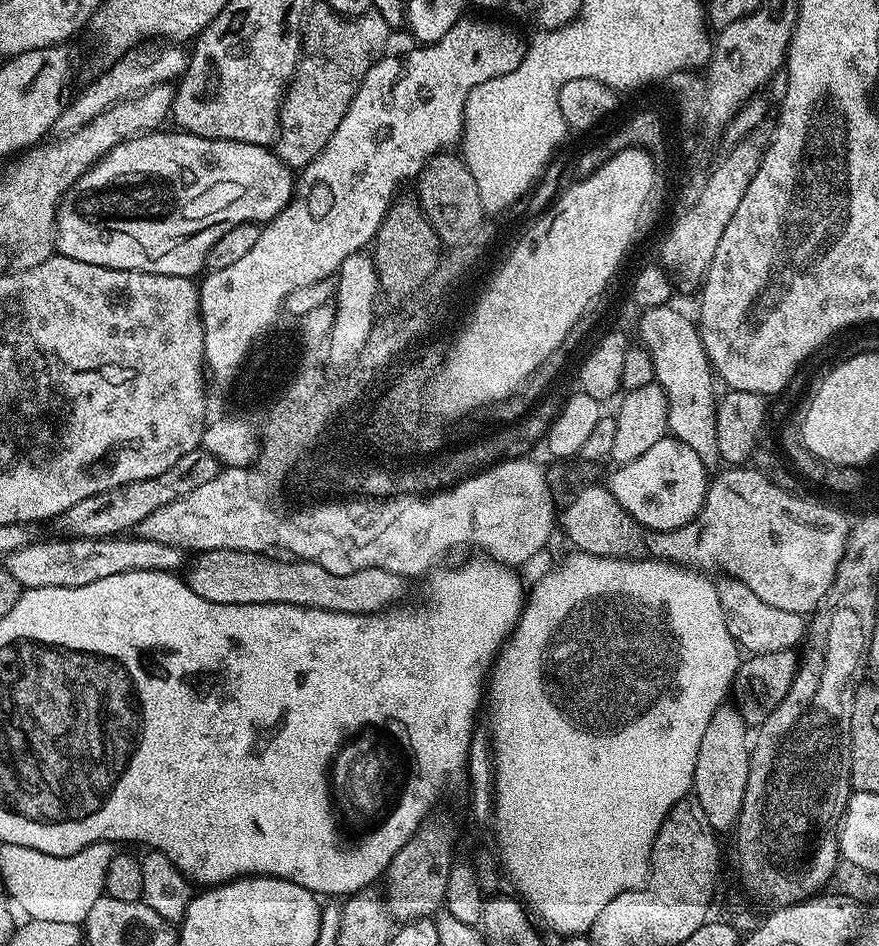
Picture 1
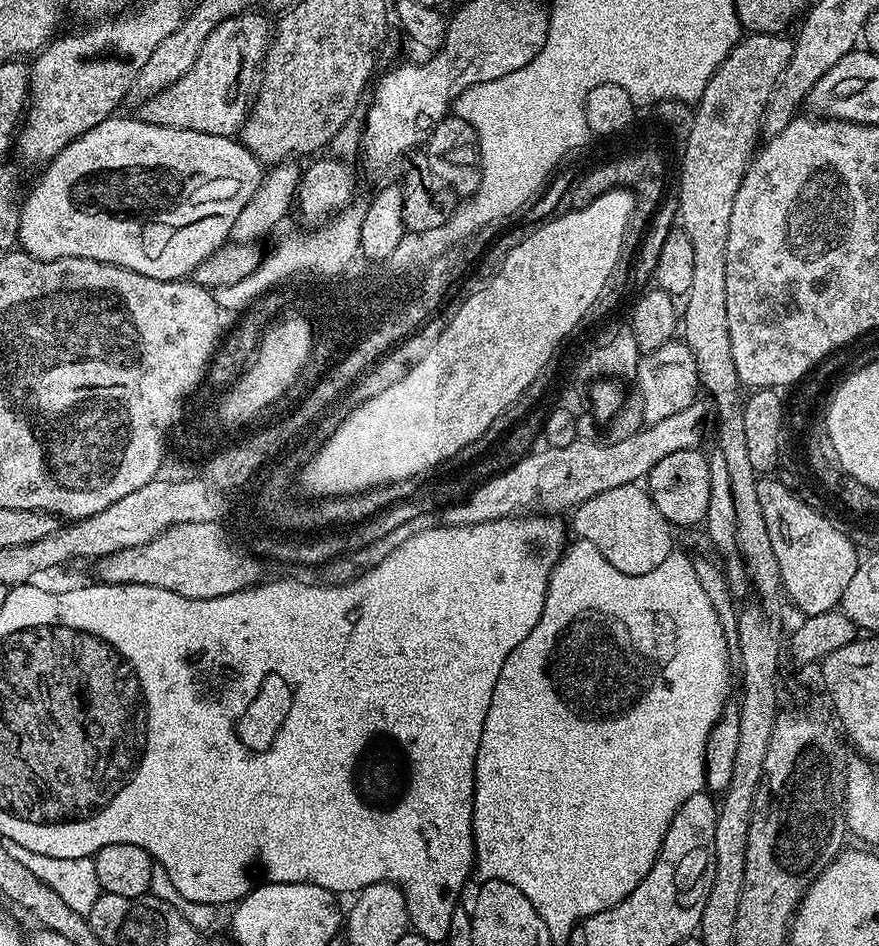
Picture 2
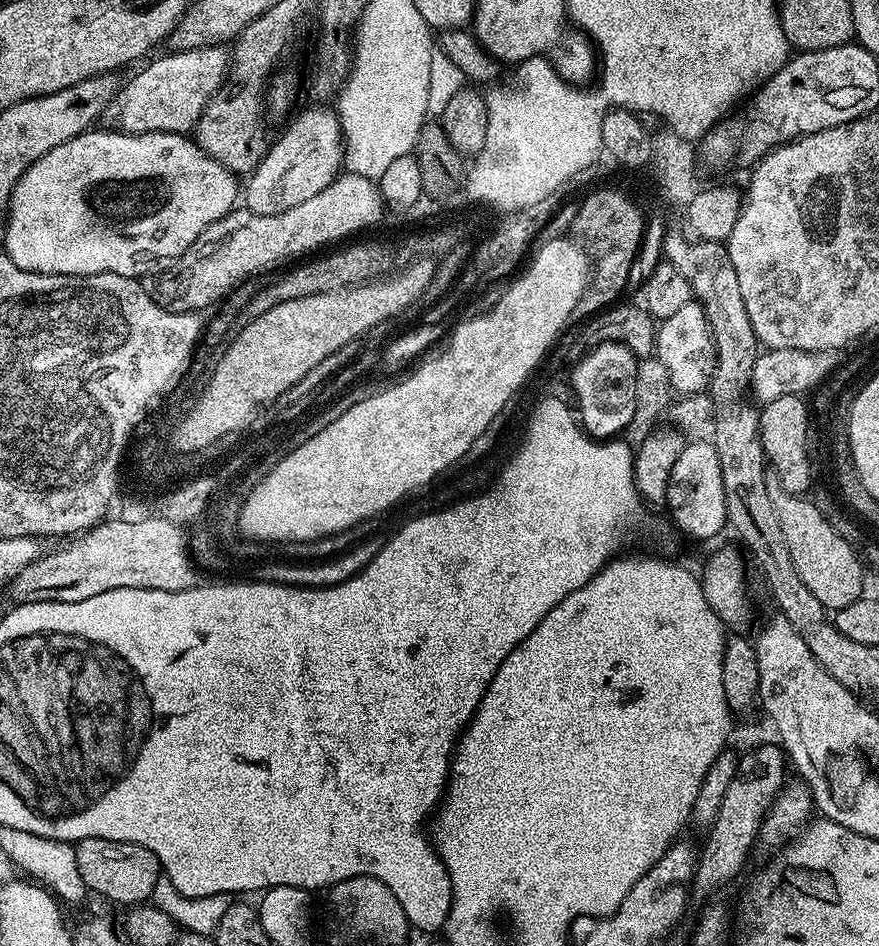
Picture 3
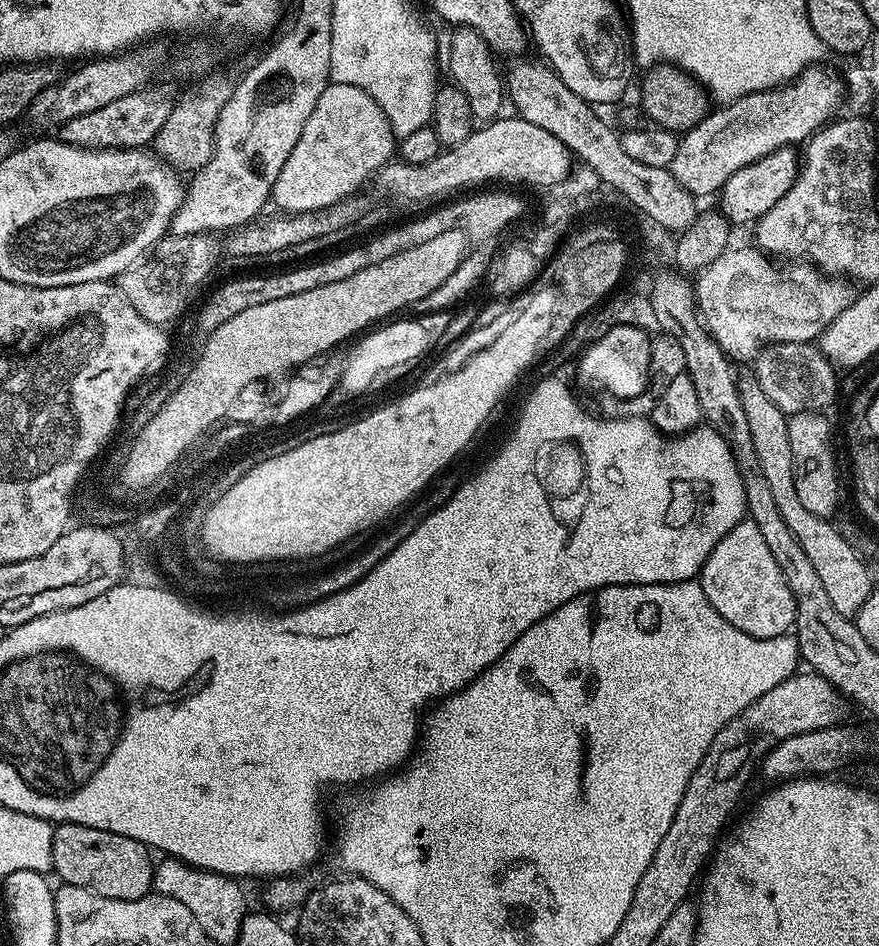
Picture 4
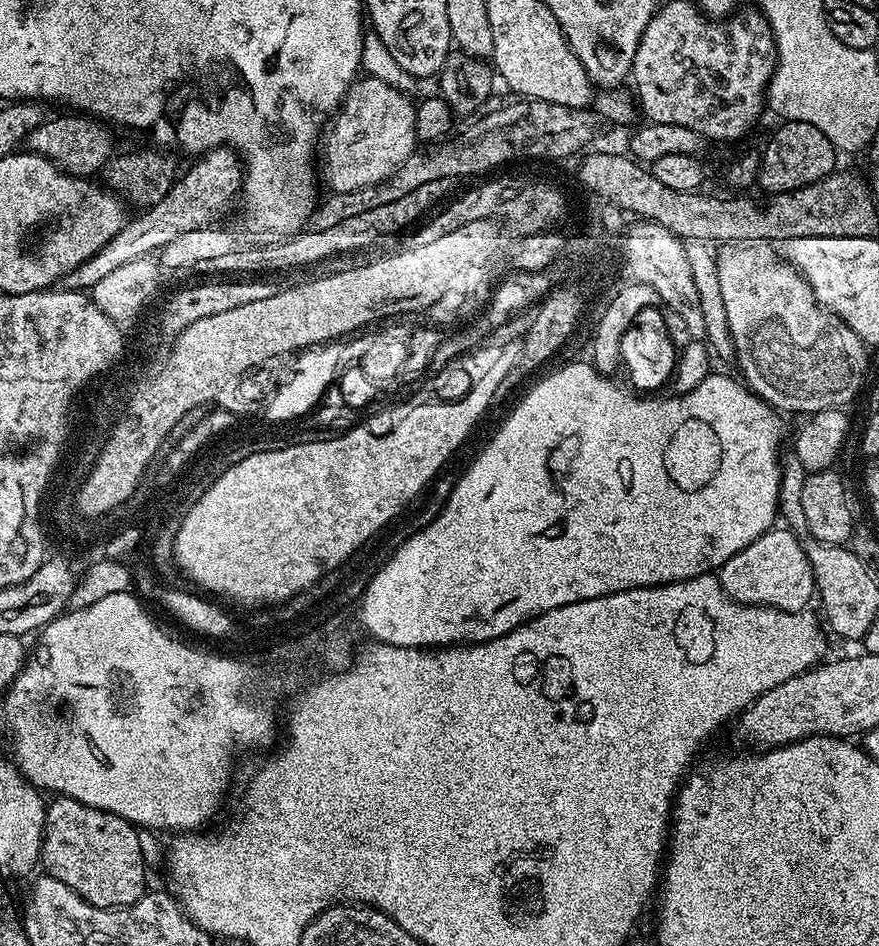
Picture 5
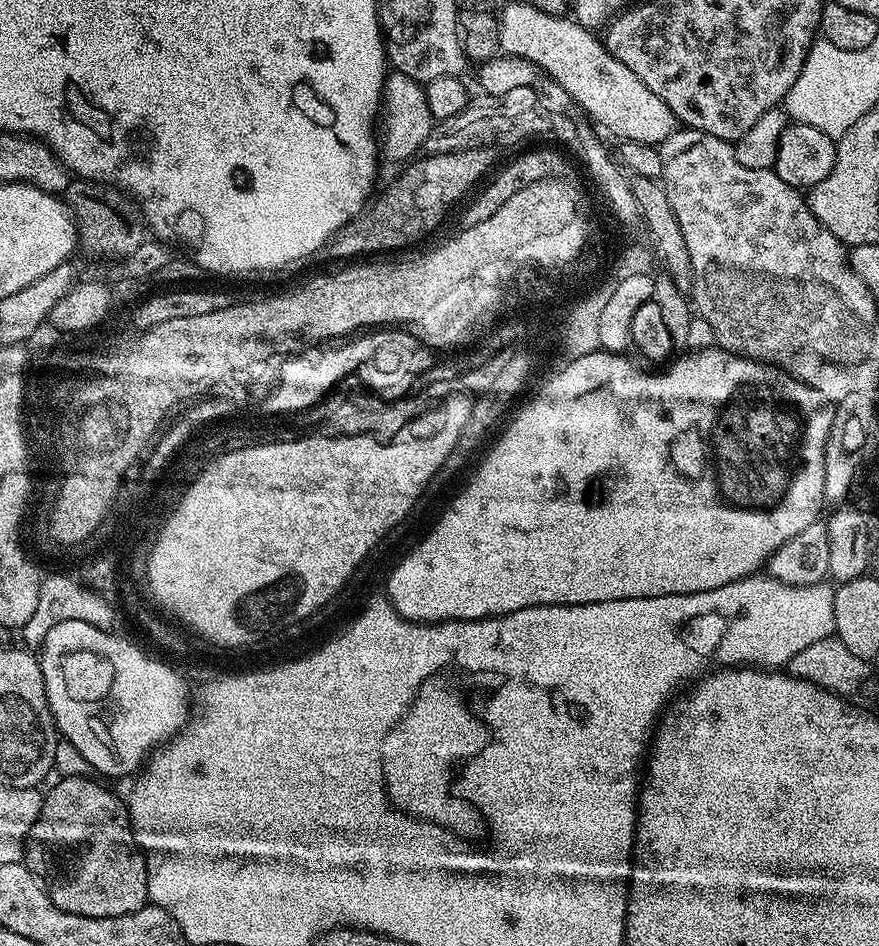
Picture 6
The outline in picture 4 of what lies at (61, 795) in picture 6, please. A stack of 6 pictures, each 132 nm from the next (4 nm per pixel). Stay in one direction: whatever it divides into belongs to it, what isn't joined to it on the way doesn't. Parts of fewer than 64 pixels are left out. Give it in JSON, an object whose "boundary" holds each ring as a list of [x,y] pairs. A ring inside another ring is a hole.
{"boundary":[[[58,824],[55,830],[52,872],[60,875],[63,883],[82,886],[94,894],[119,900],[137,900],[153,891],[154,856],[142,842],[81,824]]]}

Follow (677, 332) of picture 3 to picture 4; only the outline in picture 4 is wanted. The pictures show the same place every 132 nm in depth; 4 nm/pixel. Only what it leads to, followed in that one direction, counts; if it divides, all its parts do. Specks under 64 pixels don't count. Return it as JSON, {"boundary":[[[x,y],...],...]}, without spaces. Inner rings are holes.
{"boundary":[[[729,246],[695,277],[697,313],[721,351],[733,362],[755,361],[760,350],[769,344],[815,341],[854,299],[847,279],[833,278],[807,262],[789,263],[789,268],[781,272],[771,263],[775,264],[755,247]]]}

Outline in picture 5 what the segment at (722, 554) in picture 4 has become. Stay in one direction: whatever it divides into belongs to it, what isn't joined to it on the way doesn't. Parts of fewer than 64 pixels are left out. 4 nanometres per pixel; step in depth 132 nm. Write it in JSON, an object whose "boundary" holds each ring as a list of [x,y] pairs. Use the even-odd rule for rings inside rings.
{"boundary":[[[774,526],[770,531],[766,531],[756,538],[744,550],[732,555],[718,570],[720,584],[724,592],[740,604],[766,605],[783,612],[805,611],[811,605],[809,604],[810,600],[813,601],[815,597],[816,580],[807,558],[805,545],[802,542],[800,544],[796,536],[797,533],[793,529]]]}

